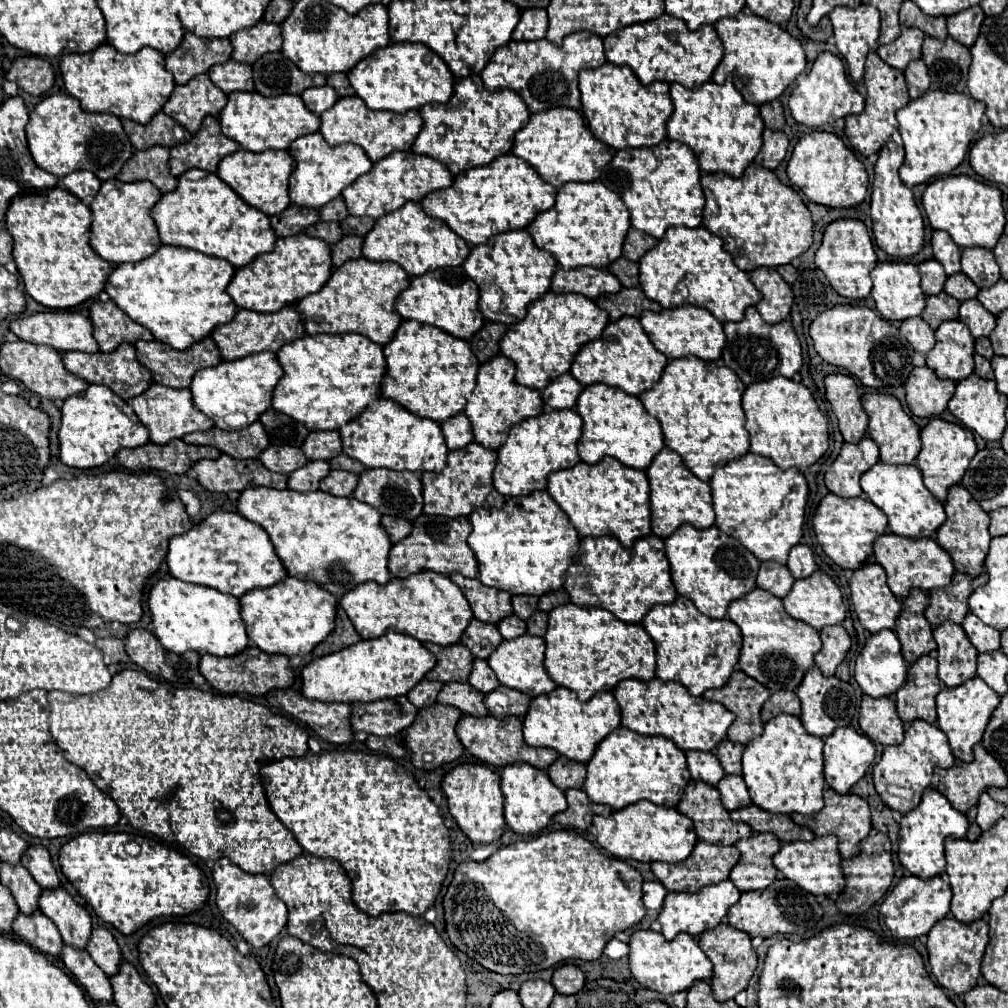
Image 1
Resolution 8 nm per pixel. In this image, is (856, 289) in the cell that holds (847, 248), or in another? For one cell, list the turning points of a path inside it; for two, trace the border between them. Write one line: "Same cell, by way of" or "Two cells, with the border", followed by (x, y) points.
Same cell, by way of (844, 272)

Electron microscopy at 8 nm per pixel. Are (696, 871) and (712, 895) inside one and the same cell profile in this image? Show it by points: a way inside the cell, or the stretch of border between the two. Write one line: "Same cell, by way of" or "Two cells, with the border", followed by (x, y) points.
Two cells, with the border (668, 893), (695, 893), (699, 892), (701, 888), (706, 888), (711, 884), (719, 884), (719, 882), (724, 882), (725, 880), (729, 879)

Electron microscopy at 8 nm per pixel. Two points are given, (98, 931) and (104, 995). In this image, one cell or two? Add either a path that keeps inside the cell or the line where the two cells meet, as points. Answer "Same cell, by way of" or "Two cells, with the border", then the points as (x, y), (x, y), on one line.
Two cells, with the border (86, 949), (95, 961), (95, 964), (110, 977)

